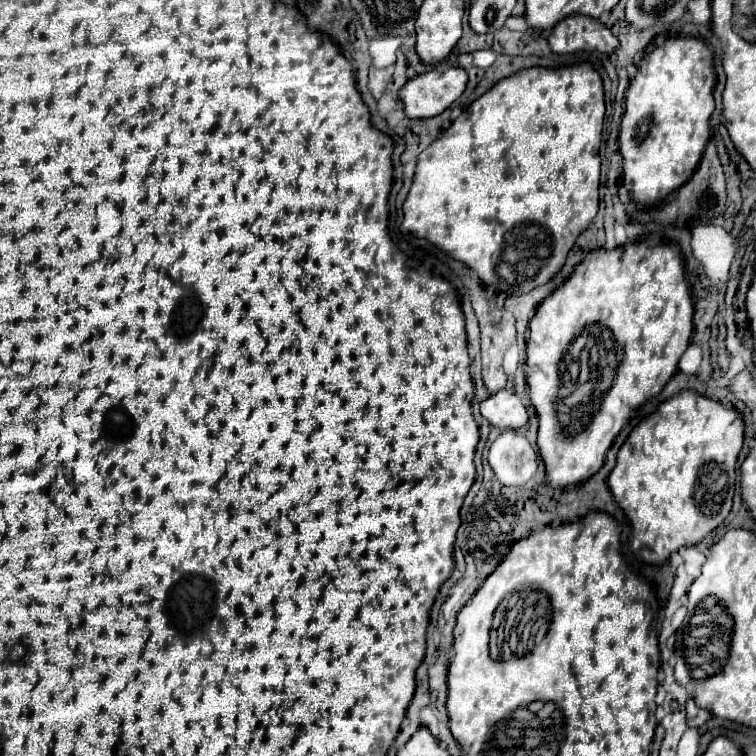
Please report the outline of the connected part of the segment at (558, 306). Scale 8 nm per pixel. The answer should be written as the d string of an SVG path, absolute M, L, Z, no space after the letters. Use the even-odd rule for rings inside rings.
M628 243L612 251L604 251L604 249L590 251L584 257L584 261L576 267L572 277L562 285L562 289L556 289L550 297L542 301L534 319L530 321L526 385L528 385L530 401L538 415L537 446L546 465L544 483L548 487L566 489L570 485L584 483L598 473L598 469L604 465L606 451L610 449L614 437L620 433L622 425L630 419L632 411L644 405L654 395L658 395L676 373L678 361L690 343L688 339L692 333L692 315L694 315L694 307L692 307L688 283L684 279L684 261L674 245L658 245L654 249L648 249L646 243ZM588 325L602 325L610 329L616 343L622 347L622 359L616 367L616 377L612 381L612 387L608 389L608 393L600 395L598 411L592 415L592 421L586 423L578 435L568 437L562 433L562 425L556 415L556 399L560 391L558 363L568 351L568 345Z

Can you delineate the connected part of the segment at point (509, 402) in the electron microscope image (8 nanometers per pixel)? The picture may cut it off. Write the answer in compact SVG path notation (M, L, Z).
M502 389L480 403L482 417L498 429L520 429L528 423L528 413L512 389Z

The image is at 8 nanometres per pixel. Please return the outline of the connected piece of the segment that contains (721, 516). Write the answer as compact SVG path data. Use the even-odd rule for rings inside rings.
M694 391L674 395L638 423L620 447L616 467L608 477L612 497L630 523L630 551L636 559L648 565L664 565L670 561L672 553L678 553L682 547L698 545L728 517L736 489L736 461L742 449L742 439L742 415L726 409L718 401L702 399Z

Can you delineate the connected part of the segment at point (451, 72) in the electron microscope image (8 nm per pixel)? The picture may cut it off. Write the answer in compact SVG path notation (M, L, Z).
M438 67L410 79L398 93L408 119L430 119L446 111L466 89L468 75L460 67Z

